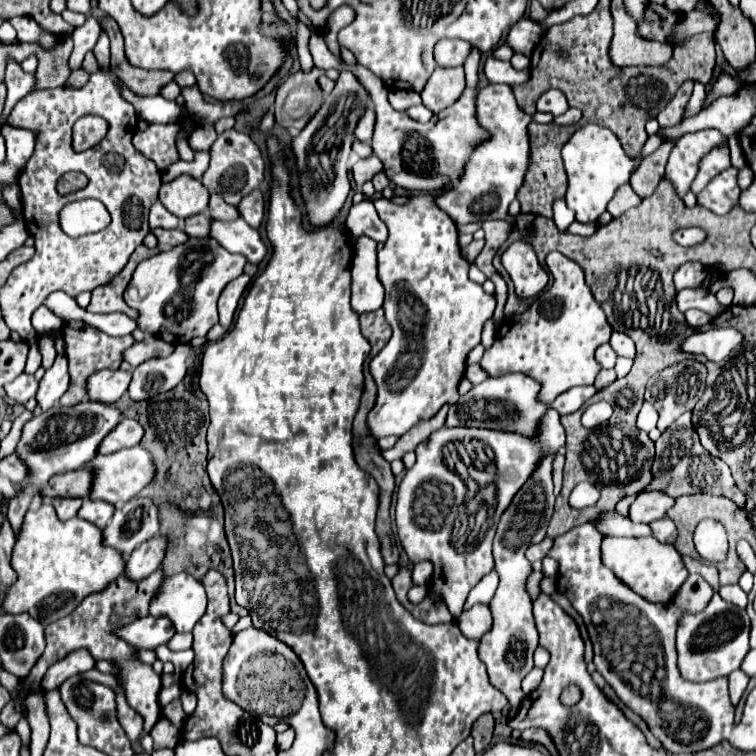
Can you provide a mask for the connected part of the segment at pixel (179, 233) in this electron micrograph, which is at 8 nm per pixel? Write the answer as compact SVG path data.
M155 228L151 230L155 234L155 238L159 240L159 244L163 248L171 248L171 246L177 246L177 244L183 244L187 240L187 234L183 230L165 230L165 228Z

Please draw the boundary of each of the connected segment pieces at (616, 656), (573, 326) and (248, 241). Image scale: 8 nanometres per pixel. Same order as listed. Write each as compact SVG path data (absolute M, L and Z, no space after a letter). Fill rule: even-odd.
M581 524L577 528L571 528L569 532L557 536L553 548L547 554L547 556L551 556L553 560L559 562L557 590L569 598L571 606L585 620L589 638L593 642L593 652L595 652L593 662L597 666L597 672L615 690L615 694L621 698L621 702L647 722L649 730L661 740L663 748L669 754L699 752L699 750L707 750L707 748L727 740L731 730L733 730L733 712L735 712L735 708L729 700L727 678L709 680L709 682L701 682L701 684L685 682L681 678L679 670L677 670L677 652L675 652L675 630L677 630L679 618L685 612L691 612L691 614L701 612L713 596L711 586L701 576L689 574L685 584L681 584L679 592L675 592L675 596L667 604L663 604L663 606L661 604L651 604L651 602L643 600L639 594L635 594L631 588L627 588L623 582L619 582L613 576L613 572L607 570L599 562L599 550L597 550L597 540L599 538L603 538L603 536L595 530L595 526ZM637 668L651 668L653 670L651 684L645 684L645 682L641 682L641 686L633 684Z
M561 252L547 254L547 268L553 274L551 288L539 294L517 322L503 322L495 344L481 358L481 368L489 376L521 372L539 380L539 398L543 404L551 404L561 392L573 386L593 384L601 370L593 352L597 346L609 342L611 336L611 326L585 284L583 270Z
M211 218L209 236L215 238L225 250L243 254L253 264L259 264L267 254L267 248L263 244L259 232L255 228L251 228L243 218L229 220L229 222Z

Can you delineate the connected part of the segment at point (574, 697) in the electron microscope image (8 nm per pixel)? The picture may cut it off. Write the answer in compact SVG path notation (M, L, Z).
M568 686L561 694L561 702L565 706L574 706L581 698L580 690L576 686Z

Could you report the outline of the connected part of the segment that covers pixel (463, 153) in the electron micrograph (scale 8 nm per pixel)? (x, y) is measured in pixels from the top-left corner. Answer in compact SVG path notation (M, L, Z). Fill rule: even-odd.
M313 33L308 41L308 48L312 55L314 65L323 70L336 69L340 73L343 70L351 70L359 82L367 88L375 112L377 112L377 122L375 122L375 132L373 132L373 154L383 162L383 172L387 178L395 184L401 186L409 192L433 192L439 186L443 186L449 178L459 178L463 164L467 156L473 152L475 144L483 142L487 138L487 132L477 124L475 120L475 86L477 86L477 70L479 70L479 58L481 52L477 48L471 48L471 56L467 56L463 68L467 76L467 88L463 96L447 110L439 112L435 118L431 118L427 124L415 122L407 112L397 112L391 108L387 102L389 90L385 88L383 82L379 82L377 76L373 76L367 68L363 66L347 66L345 62L332 54L321 35Z

